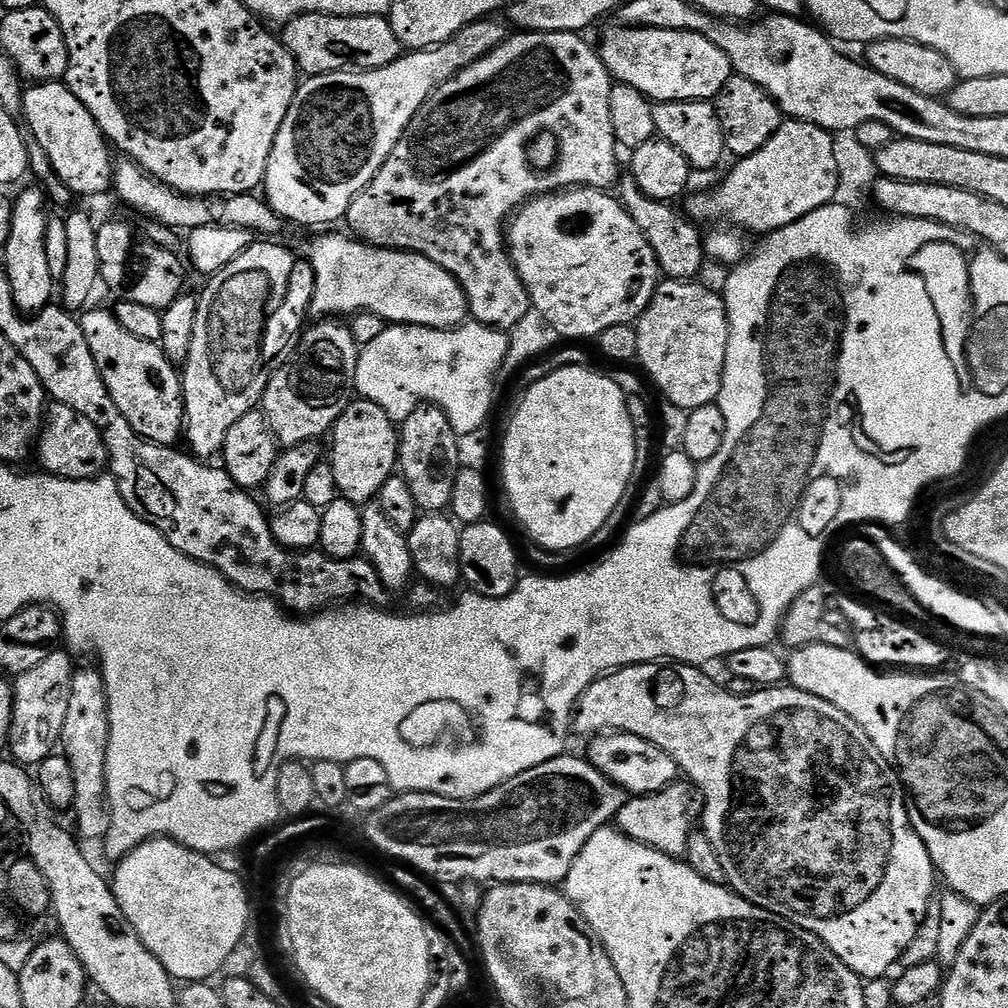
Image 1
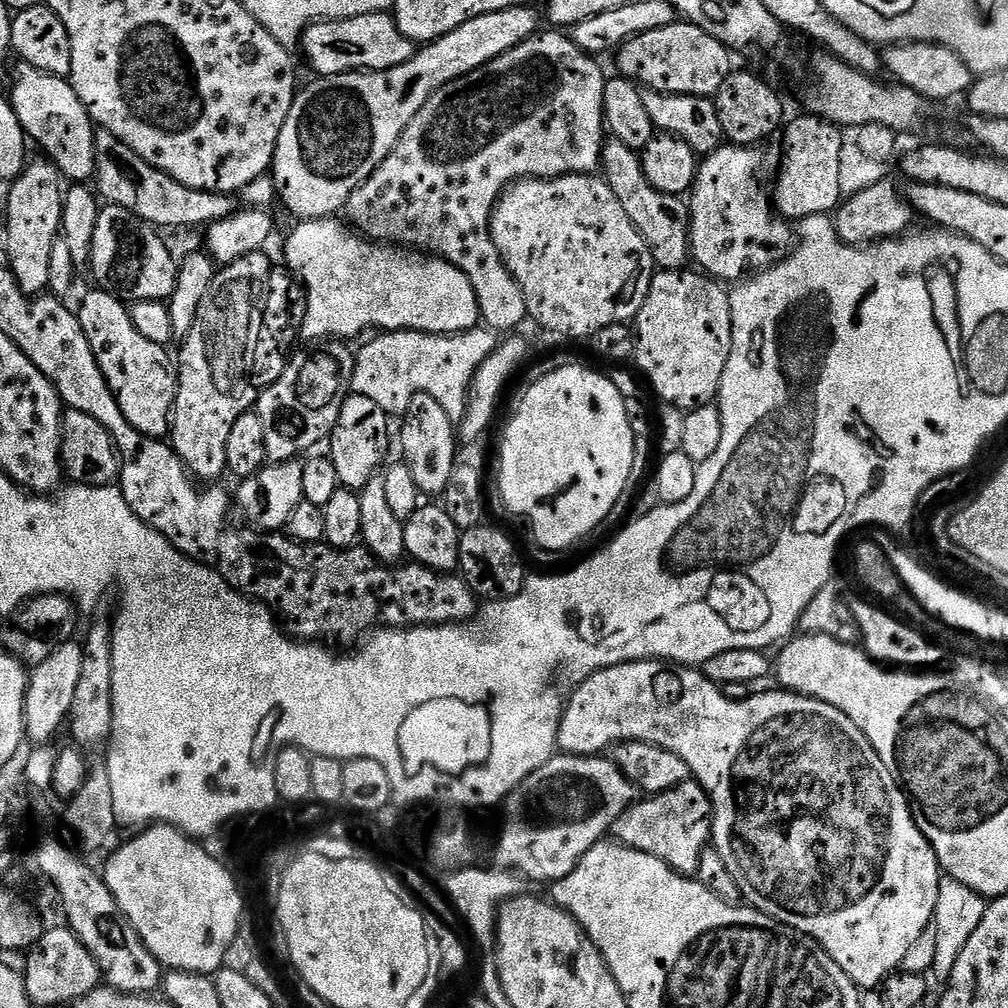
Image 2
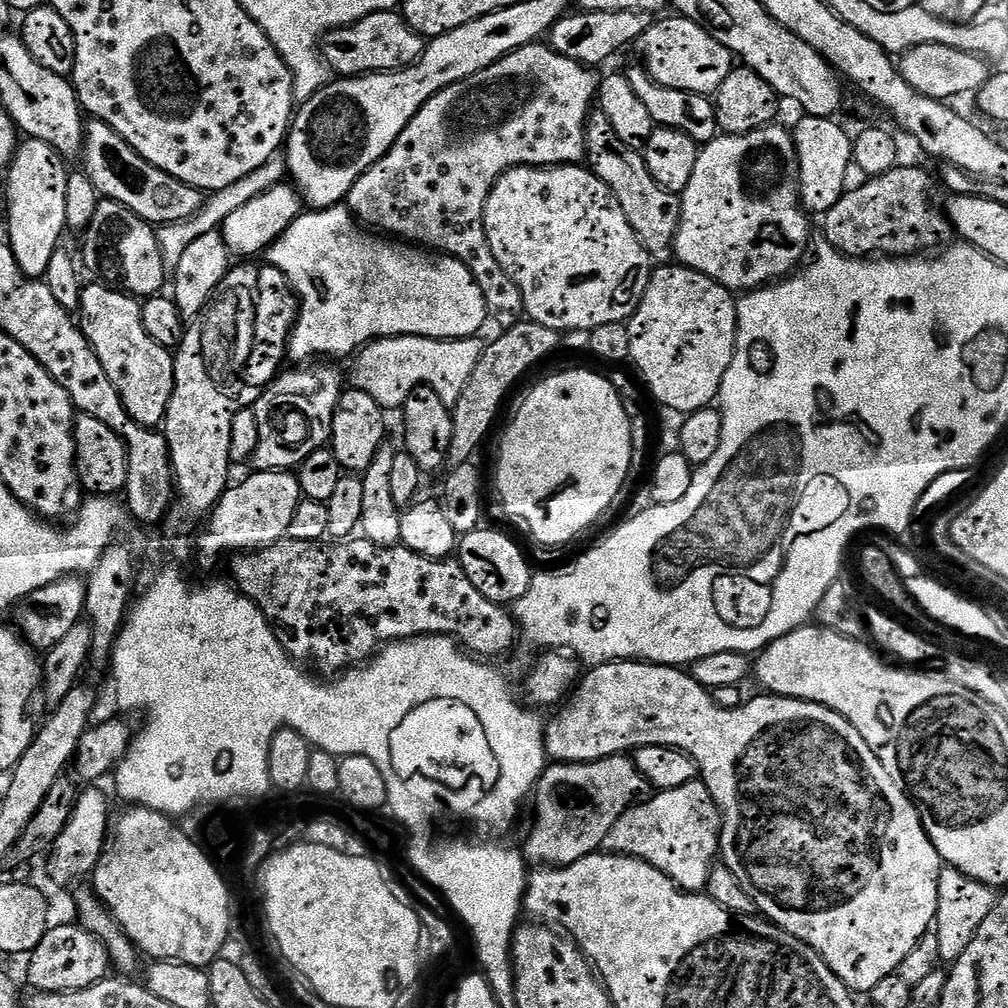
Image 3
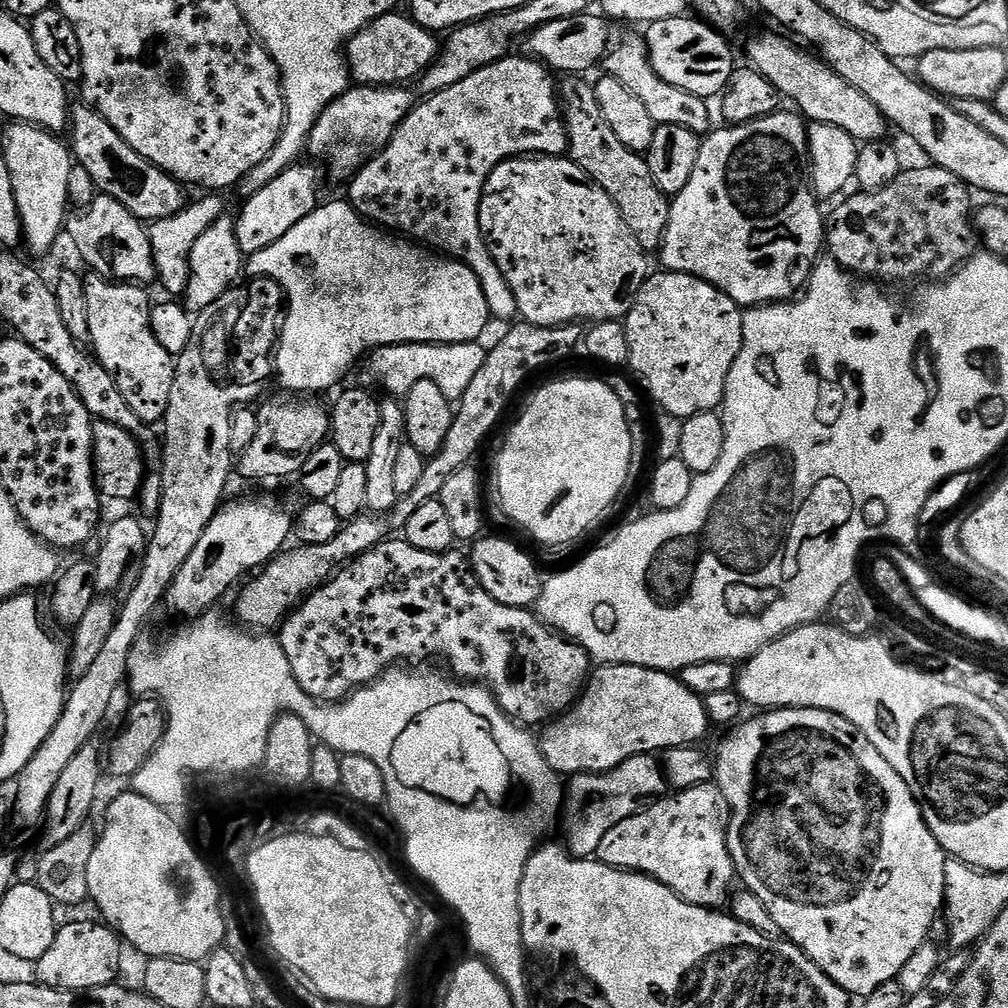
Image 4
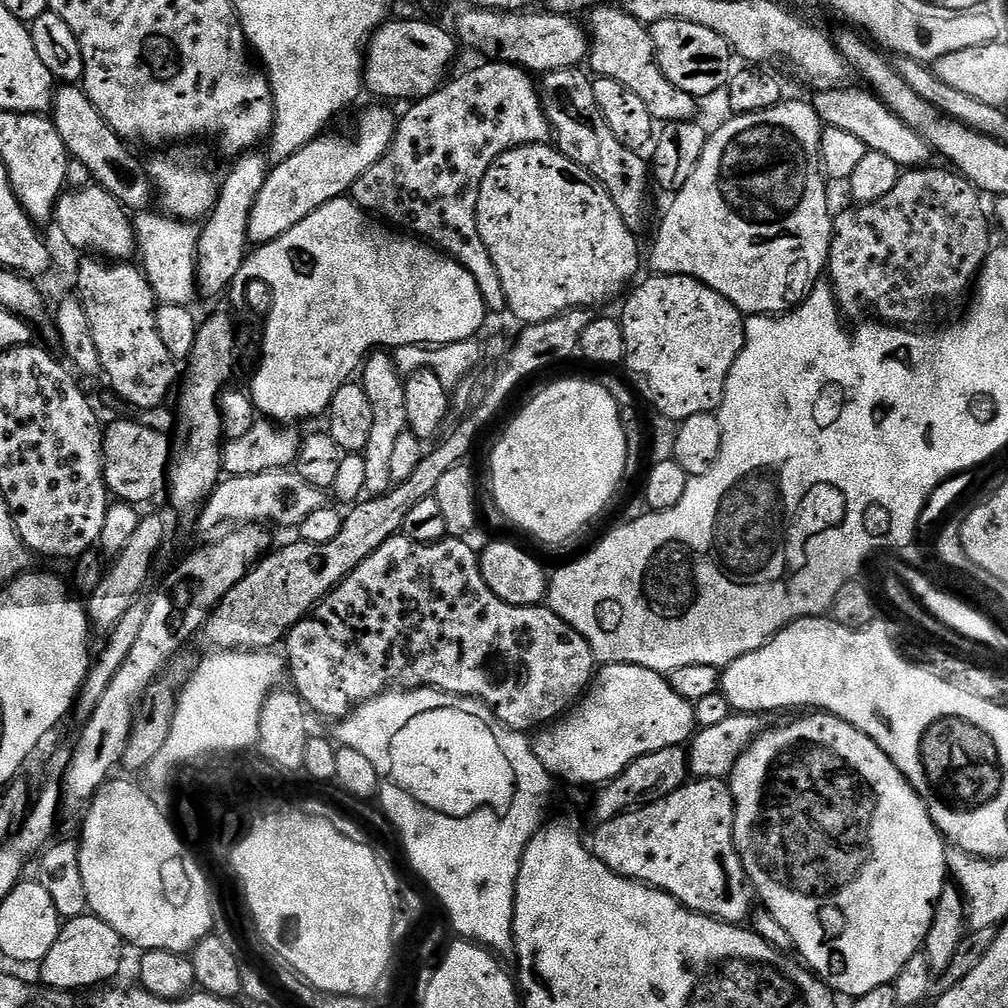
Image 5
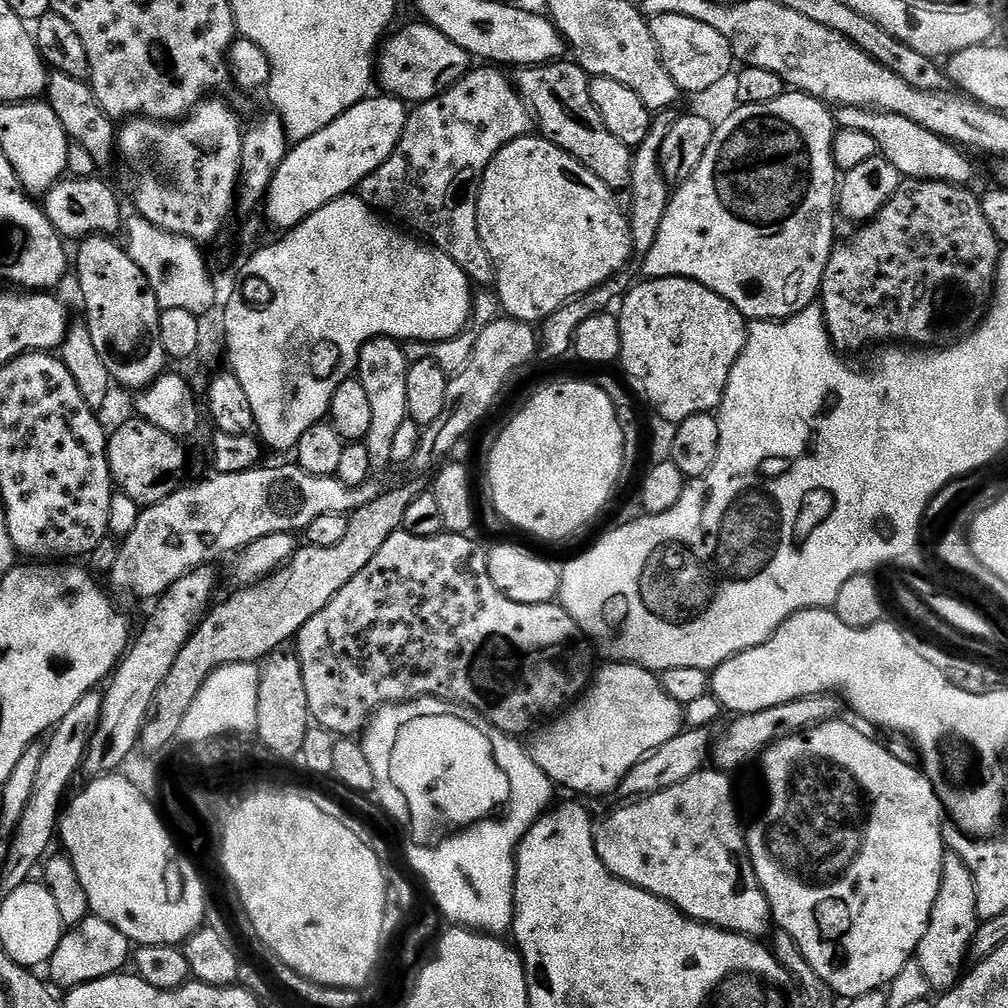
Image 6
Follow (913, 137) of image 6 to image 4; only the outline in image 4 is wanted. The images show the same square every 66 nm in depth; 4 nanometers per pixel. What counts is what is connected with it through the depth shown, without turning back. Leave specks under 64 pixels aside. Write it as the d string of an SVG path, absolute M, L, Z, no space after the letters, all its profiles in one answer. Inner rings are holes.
M764 32L761 36L754 37L748 44L747 63L757 68L766 78L770 78L781 97L788 99L789 96L797 104L795 107L805 121L838 126L858 142L883 141L887 137L884 135L890 132L890 125L882 110L878 110L878 106L874 106L874 102L870 102L870 98L862 94L862 90L850 86L850 82L846 82L846 78L842 78L829 64L825 64L819 55L805 50L787 35L784 36Z

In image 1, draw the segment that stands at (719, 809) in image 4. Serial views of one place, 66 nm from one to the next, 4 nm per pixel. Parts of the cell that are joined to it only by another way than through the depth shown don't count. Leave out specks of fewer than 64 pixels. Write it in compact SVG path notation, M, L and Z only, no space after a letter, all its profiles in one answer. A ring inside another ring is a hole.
M677 782L657 792L651 792L648 796L625 799L614 824L631 840L637 840L638 843L650 846L667 856L684 858L688 855L688 843L692 833L697 831L701 816L702 804L696 789L691 783Z

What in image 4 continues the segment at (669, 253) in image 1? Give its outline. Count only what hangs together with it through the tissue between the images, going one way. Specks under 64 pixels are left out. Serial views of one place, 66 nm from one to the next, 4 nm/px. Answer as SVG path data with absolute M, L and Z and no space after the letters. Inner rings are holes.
M568 78L568 80L559 85L558 95L562 105L562 115L564 125L568 131L568 150L567 155L582 170L588 172L588 176L598 186L602 186L602 190L606 190L606 194L610 194L610 198L618 206L618 214L622 214L622 222L626 222L626 226L630 226L630 234L634 234L634 238L638 238L638 246L642 246L645 252L649 254L659 253L660 246L664 242L666 234L666 226L670 222L670 210L672 209L670 198L666 194L662 194L662 190L658 190L658 182L654 182L654 178L650 174L650 166L647 159L641 153L631 152L626 146L622 146L622 142L618 139L614 130L610 130L606 118L602 115L602 110L598 106L598 98L596 97L596 89L591 83L587 84L584 78Z

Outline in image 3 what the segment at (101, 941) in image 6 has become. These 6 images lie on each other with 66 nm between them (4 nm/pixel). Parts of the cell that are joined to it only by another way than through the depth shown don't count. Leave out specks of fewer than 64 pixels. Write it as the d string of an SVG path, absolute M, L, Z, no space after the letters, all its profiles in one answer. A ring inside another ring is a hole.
M79 923L60 924L49 927L36 949L31 952L27 983L38 992L65 992L82 990L110 975L110 961L106 946ZM109 968L109 969L108 969Z

